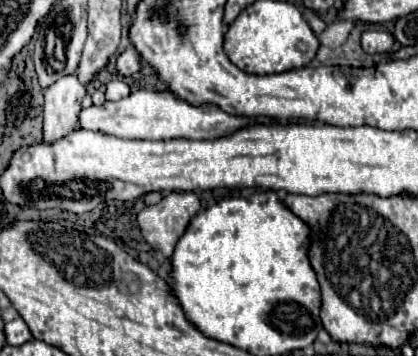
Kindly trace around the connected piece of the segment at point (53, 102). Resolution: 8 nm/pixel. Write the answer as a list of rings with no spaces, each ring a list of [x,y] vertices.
[[[67,74],[47,86],[45,90],[45,120],[43,138],[55,142],[75,130],[75,114],[81,110],[81,100],[85,96],[85,86],[79,82],[77,74]]]

